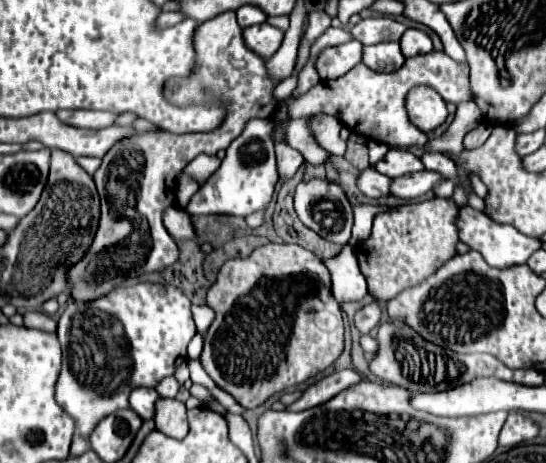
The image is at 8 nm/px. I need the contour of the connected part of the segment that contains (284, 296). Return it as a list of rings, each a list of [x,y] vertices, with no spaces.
[[[267,243],[245,259],[229,259],[207,291],[207,305],[215,311],[215,321],[205,333],[199,361],[209,377],[245,409],[253,409],[273,393],[321,373],[343,351],[343,319],[339,303],[331,295],[329,271],[315,253],[299,245]]]

